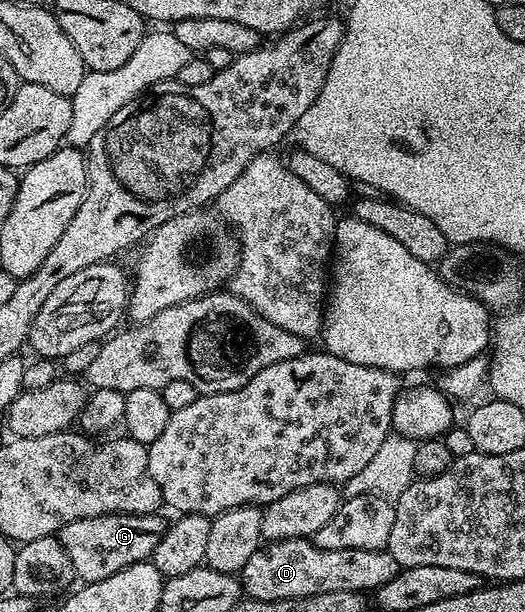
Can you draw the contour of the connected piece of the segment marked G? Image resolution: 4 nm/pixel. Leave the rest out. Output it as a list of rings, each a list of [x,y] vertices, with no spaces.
[[[154,512],[105,513],[103,516],[69,522],[57,535],[61,546],[65,546],[65,554],[69,554],[69,562],[73,562],[76,577],[83,584],[92,584],[101,582],[101,578],[109,578],[109,574],[117,574],[117,570],[125,570],[125,566],[150,561],[153,550],[157,550],[157,542],[161,542],[161,538],[167,533],[168,521],[161,517],[162,515]]]

